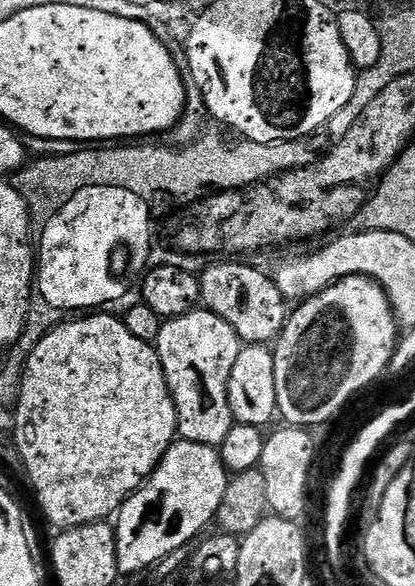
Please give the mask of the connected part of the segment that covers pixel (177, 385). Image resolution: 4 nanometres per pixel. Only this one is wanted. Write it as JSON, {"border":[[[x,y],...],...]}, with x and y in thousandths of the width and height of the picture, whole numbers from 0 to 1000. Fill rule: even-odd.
{"border":[[[494,524],[393,546],[376,594],[424,695],[429,746],[436,751],[533,763],[540,749],[549,749],[549,735],[559,735],[569,724],[549,688],[549,640],[559,640],[559,619],[569,619],[569,606],[583,590],[586,584],[576,582],[569,565],[559,565],[559,558],[549,558],[530,538],[508,534]]]}

